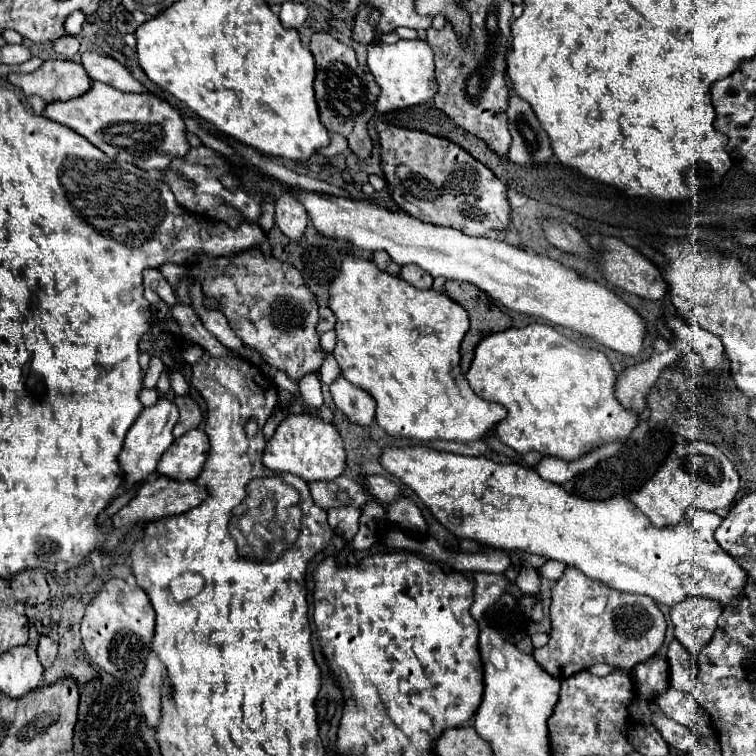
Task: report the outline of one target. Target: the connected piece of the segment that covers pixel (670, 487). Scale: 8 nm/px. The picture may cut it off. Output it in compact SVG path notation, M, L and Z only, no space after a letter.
M709 441L677 443L665 463L657 473L629 499L643 511L643 515L657 527L675 525L683 519L683 511L689 507L699 507L705 511L715 511L719 507L729 509L739 491L739 473L725 453Z

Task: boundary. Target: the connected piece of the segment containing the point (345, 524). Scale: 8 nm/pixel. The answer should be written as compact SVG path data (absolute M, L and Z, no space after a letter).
M341 506L328 510L328 523L335 534L349 542L359 529L360 508Z

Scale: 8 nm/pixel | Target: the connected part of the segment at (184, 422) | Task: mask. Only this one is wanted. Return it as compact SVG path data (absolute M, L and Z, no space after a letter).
M189 395L175 397L173 401L179 409L179 421L173 429L173 435L175 435L175 439L179 439L181 435L185 435L187 431L195 429L201 423L201 411L199 411L199 405Z

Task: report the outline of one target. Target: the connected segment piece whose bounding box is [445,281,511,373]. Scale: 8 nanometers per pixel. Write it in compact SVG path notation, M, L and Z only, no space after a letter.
M445 283L445 293L455 299L465 311L469 313L471 329L467 331L463 343L461 343L461 371L467 373L469 363L473 361L473 351L481 339L487 335L505 331L511 327L511 317L503 313L485 291L479 291L479 287L471 287L471 283Z

